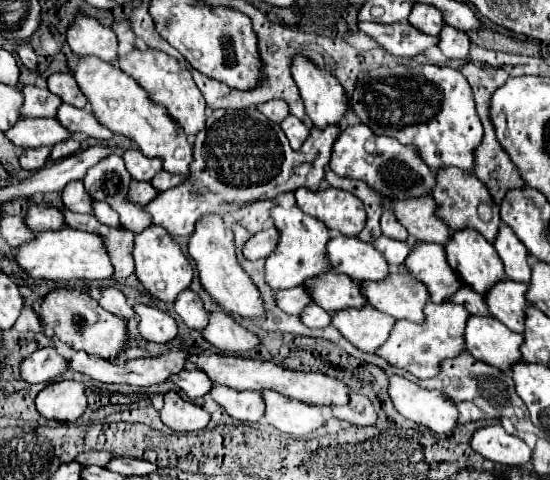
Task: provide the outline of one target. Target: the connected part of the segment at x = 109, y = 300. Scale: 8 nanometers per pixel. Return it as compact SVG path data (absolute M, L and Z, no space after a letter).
M103 287L103 289L101 289L99 305L101 305L105 311L117 315L117 317L125 317L125 319L131 319L131 317L133 317L133 309L127 305L125 295L123 295L117 287Z

